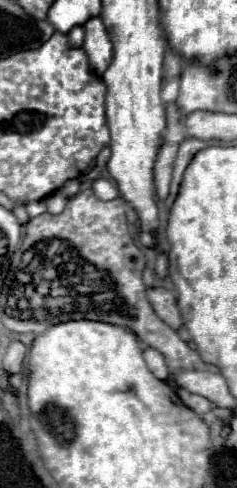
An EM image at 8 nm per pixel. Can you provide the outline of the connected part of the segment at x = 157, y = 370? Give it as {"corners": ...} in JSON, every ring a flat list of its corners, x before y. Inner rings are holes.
{"corners":[[144,348,144,360,148,362,148,368,150,368,150,372,154,372,156,378,164,380,164,378,168,376,166,360,164,360,164,356,162,356,158,350,154,350,154,348]]}

